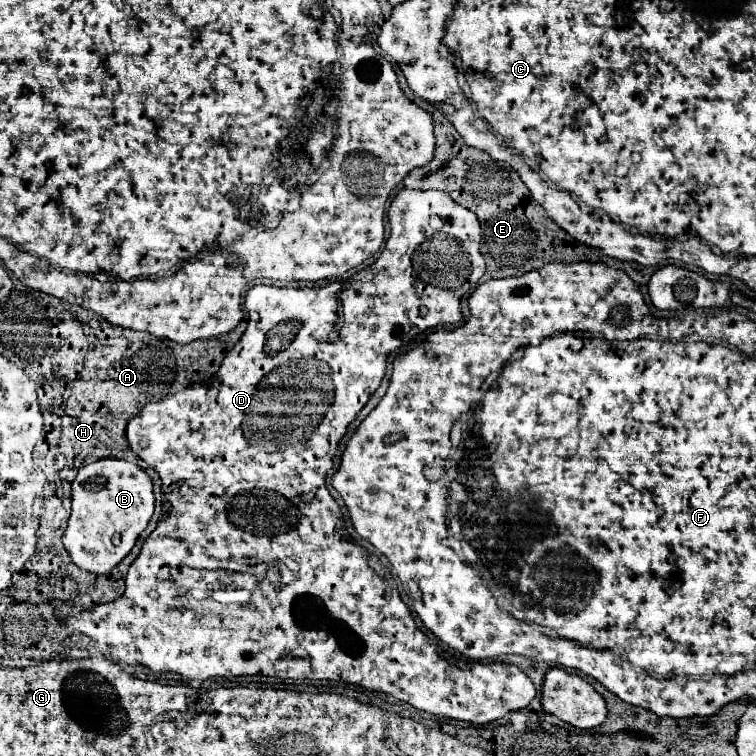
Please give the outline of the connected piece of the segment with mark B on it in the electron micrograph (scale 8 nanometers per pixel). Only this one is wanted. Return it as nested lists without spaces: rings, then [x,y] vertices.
[[[98,459],[84,465],[72,483],[72,515],[64,545],[72,561],[90,573],[108,573],[134,547],[154,513],[152,479],[146,469],[122,459]]]

